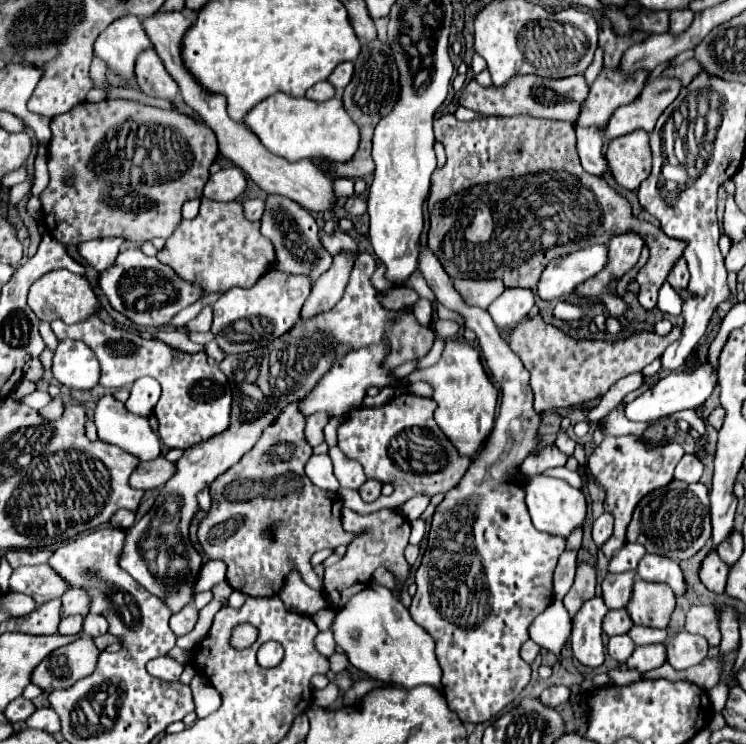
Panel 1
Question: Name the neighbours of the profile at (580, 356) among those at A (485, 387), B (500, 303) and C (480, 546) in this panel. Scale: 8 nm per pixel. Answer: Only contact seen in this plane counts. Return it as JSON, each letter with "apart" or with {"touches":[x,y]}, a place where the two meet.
{"A":"apart","B":{"touches":[519,321]},"C":{"touches":[529,376]}}

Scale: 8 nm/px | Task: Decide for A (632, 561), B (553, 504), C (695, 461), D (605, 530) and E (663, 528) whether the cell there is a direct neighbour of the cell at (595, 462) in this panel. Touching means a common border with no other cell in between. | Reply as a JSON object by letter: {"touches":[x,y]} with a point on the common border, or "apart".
{"A":{"touches":[618,549]},"B":"apart","C":{"touches":[676,465]},"D":{"touches":[612,527]},"E":{"touches":[642,500]}}

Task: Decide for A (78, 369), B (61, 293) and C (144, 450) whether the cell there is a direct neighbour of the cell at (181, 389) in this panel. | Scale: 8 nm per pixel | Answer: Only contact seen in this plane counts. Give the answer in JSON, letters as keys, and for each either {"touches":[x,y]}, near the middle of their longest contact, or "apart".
{"A":{"touches":[91,349]},"B":{"touches":[72,323]},"C":{"touches":[160,438]}}

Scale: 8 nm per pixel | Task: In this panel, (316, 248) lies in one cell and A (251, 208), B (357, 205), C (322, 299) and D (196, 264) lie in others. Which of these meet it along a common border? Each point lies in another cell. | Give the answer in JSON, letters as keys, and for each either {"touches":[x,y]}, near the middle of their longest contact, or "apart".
{"A":{"touches":[262,211]},"B":"apart","C":{"touches":[326,271]},"D":{"touches":[269,241]}}

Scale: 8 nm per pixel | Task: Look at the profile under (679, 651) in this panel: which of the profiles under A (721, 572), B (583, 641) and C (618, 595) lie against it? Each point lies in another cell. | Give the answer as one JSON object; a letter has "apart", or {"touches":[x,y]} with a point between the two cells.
{"A":"apart","B":"apart","C":"apart"}

